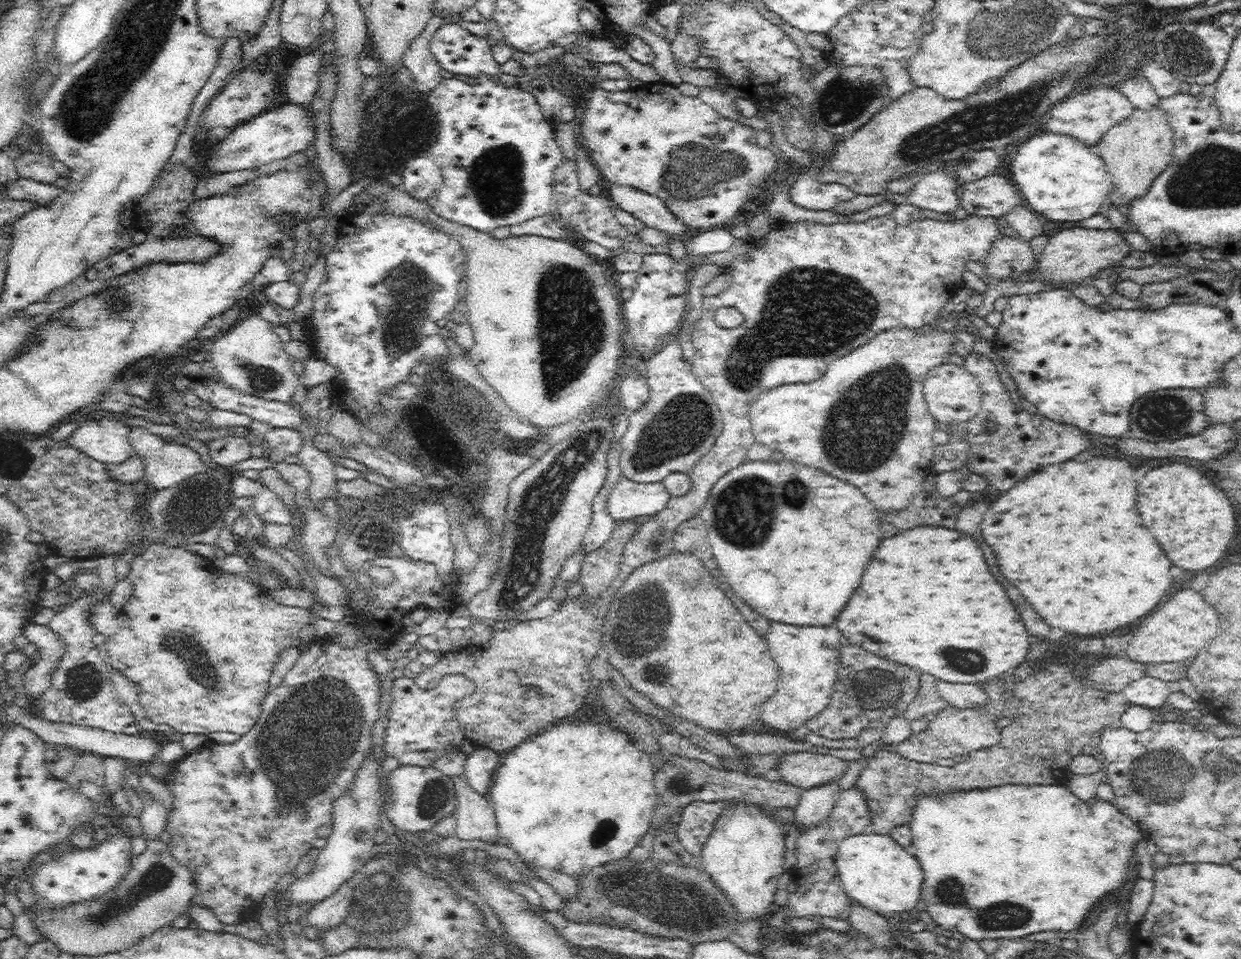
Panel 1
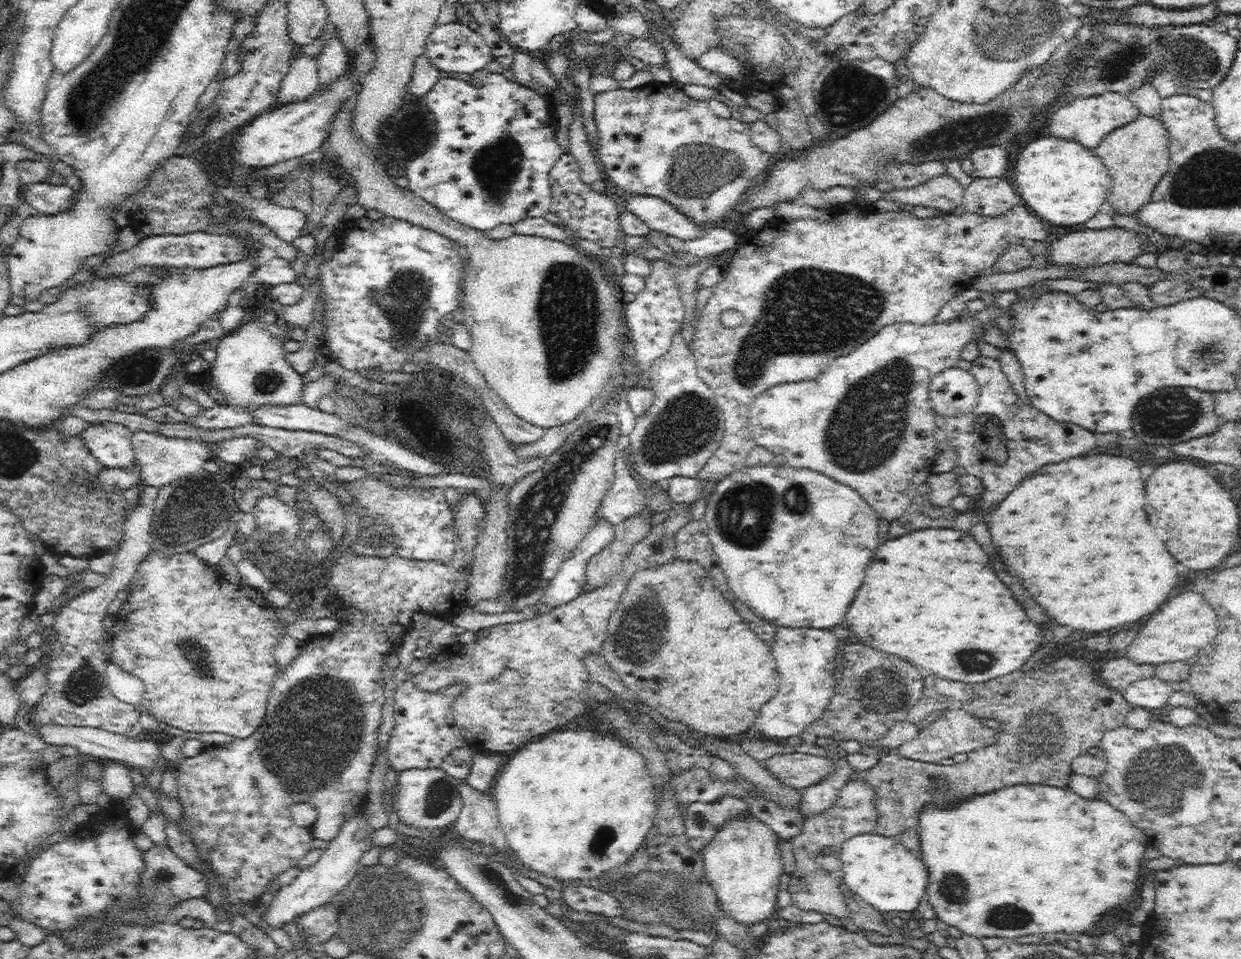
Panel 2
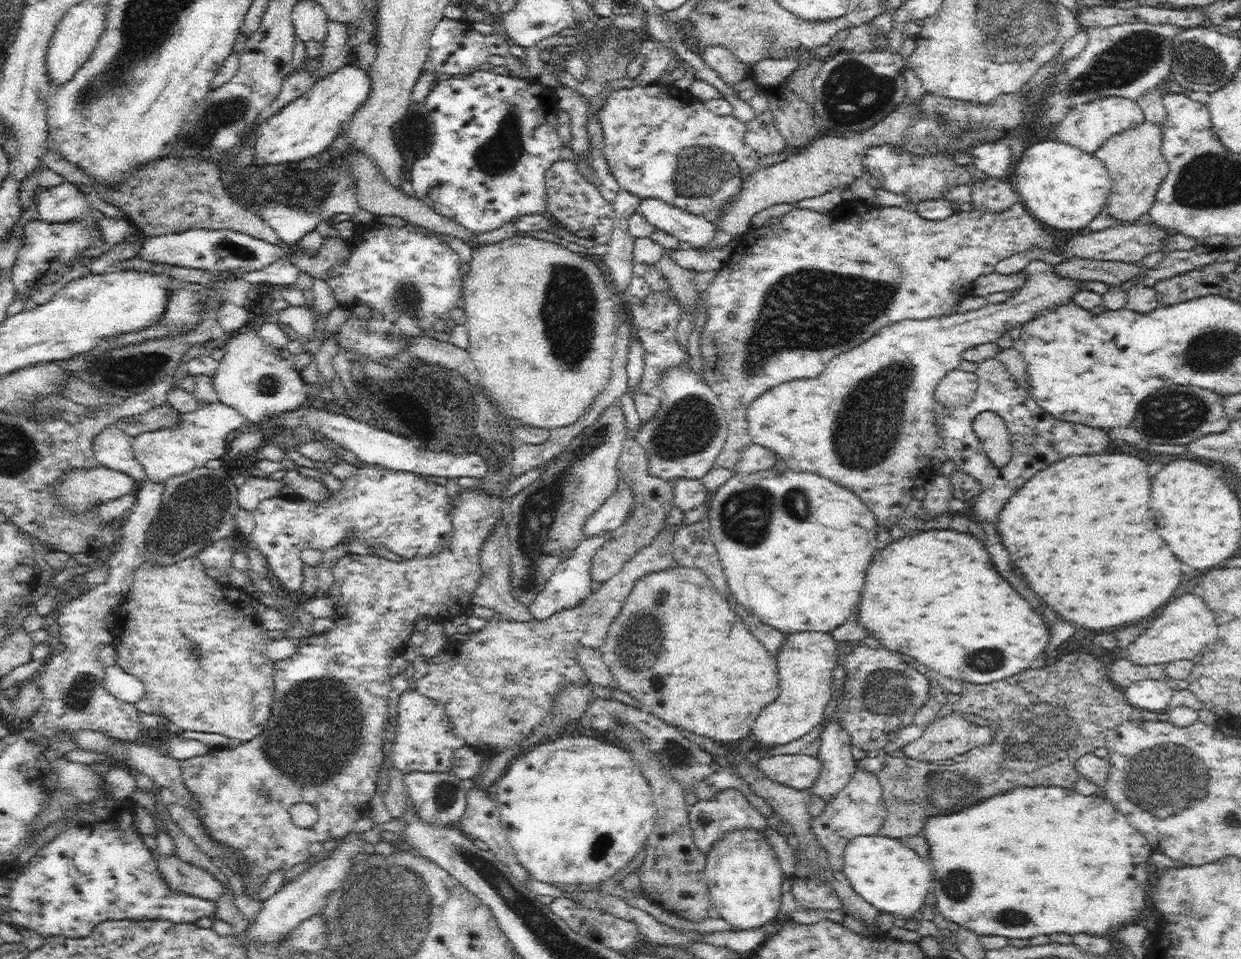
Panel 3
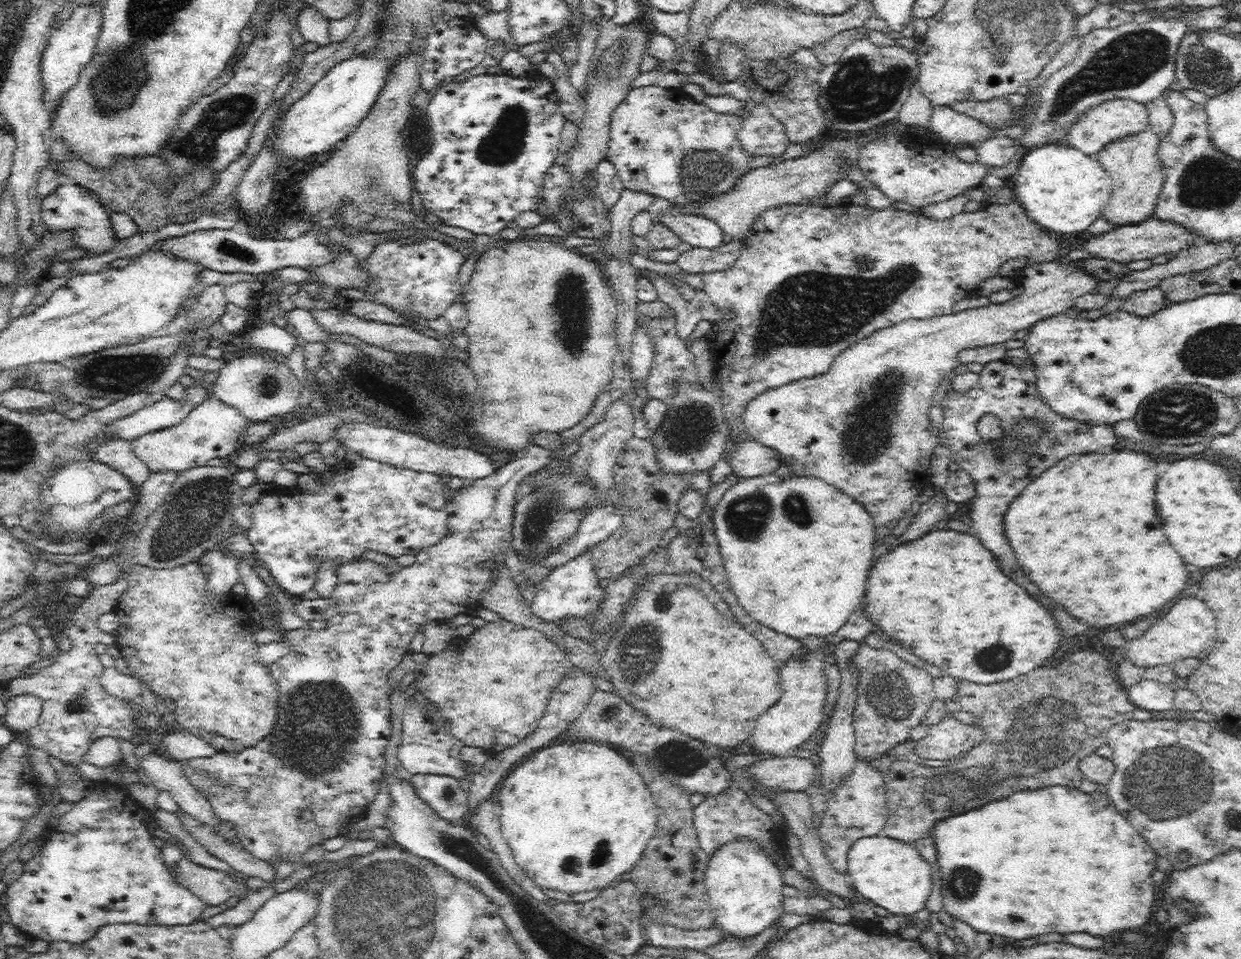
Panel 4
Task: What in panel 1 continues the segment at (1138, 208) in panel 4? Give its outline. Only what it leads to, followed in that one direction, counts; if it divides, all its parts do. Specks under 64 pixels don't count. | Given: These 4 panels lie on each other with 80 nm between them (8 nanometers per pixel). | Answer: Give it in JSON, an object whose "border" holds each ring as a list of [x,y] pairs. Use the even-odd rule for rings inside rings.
{"border":[[[1159,104],[1149,108],[1134,106],[1123,121],[1112,124],[1106,134],[1094,145],[1104,158],[1106,170],[1112,176],[1112,202],[1122,204],[1148,190],[1156,174],[1170,164],[1175,146],[1175,132],[1167,110]]]}

